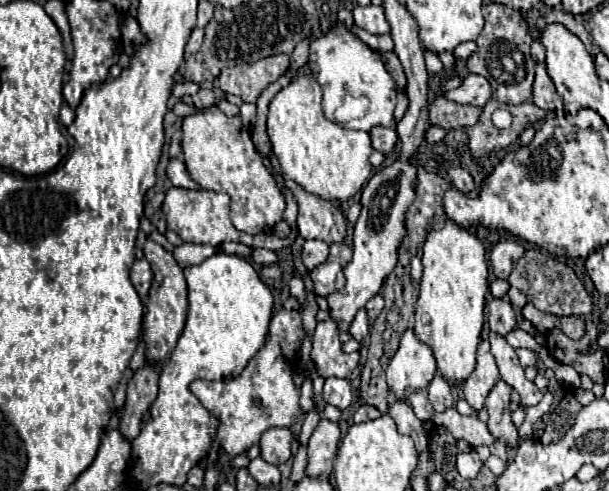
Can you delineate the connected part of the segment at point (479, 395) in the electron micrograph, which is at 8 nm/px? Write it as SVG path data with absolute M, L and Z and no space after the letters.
M481 341L481 345L477 347L477 367L463 383L465 401L475 411L483 409L485 399L497 381L499 381L499 371L497 371L493 355L489 351L489 341Z

